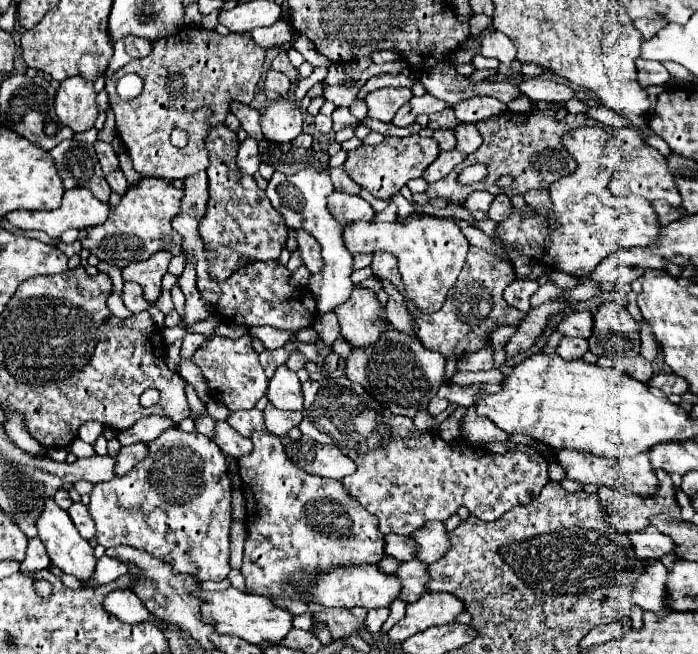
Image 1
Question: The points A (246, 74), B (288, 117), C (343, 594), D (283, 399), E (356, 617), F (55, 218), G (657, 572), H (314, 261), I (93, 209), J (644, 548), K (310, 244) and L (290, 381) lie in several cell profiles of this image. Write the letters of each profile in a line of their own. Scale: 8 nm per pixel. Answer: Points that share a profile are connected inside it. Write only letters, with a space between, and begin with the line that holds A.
A
B
C
D L
E
F I
G
H K
J

